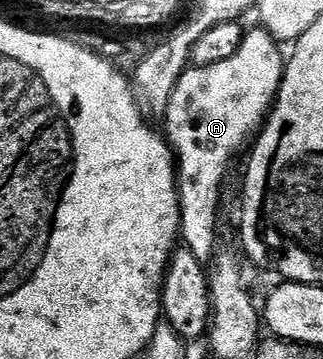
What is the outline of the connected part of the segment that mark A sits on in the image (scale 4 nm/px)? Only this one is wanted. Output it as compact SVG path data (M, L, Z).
M255 28L255 30L247 29L245 33L243 33L240 48L232 56L228 56L228 60L220 60L220 64L212 64L211 66L195 66L193 68L187 68L187 70L180 76L180 80L176 84L176 88L168 100L168 108L164 115L164 121L166 121L164 137L166 141L170 143L170 149L173 150L176 155L176 169L178 172L178 208L182 211L180 238L184 243L185 249L191 250L196 256L196 260L203 264L209 263L216 253L214 241L218 238L218 205L222 202L222 185L226 182L226 169L229 168L230 161L241 152L242 145L244 145L246 141L249 143L251 139L261 131L273 107L274 99L278 96L278 89L282 83L282 72L284 69L284 50L283 54L282 50L283 47L280 43L274 39L271 34L267 33L266 30L261 28Z

